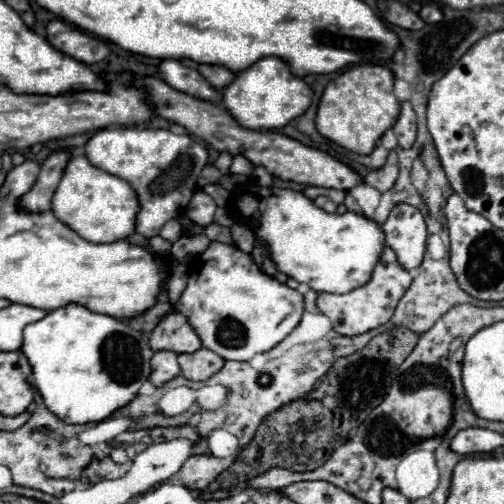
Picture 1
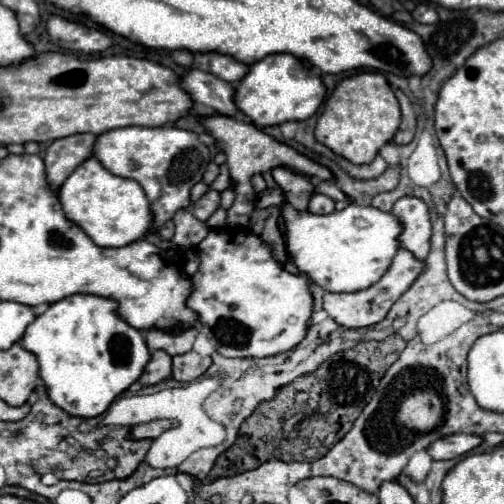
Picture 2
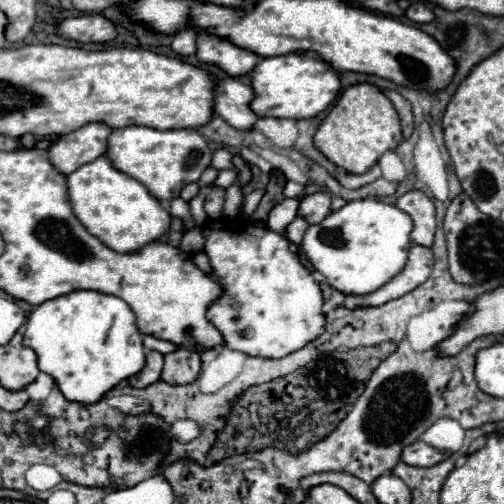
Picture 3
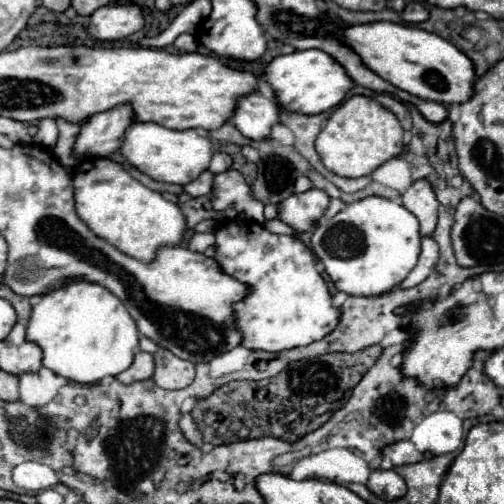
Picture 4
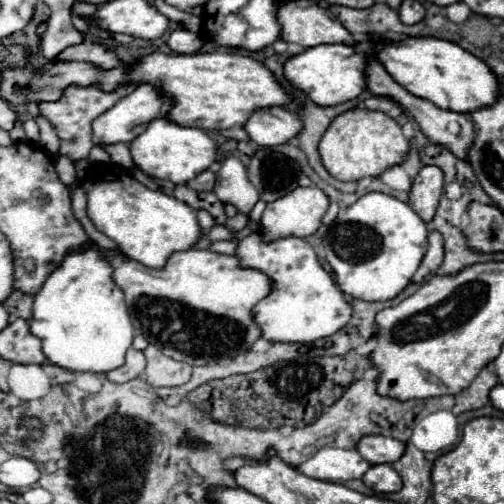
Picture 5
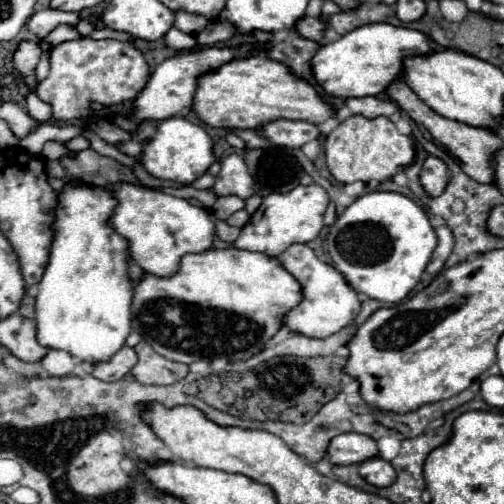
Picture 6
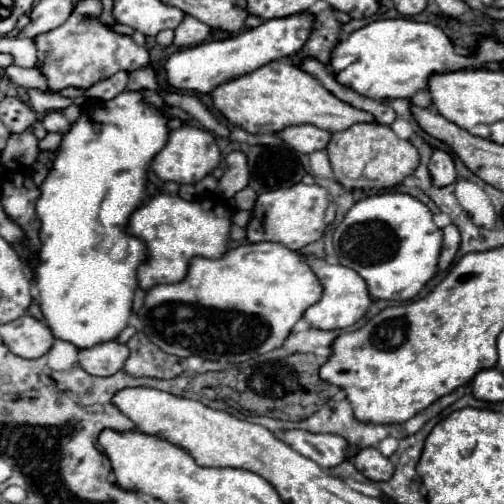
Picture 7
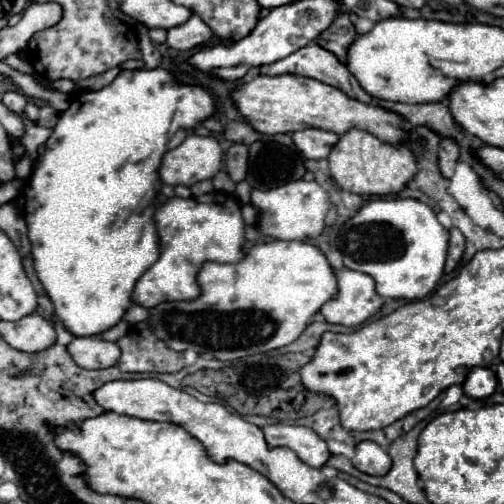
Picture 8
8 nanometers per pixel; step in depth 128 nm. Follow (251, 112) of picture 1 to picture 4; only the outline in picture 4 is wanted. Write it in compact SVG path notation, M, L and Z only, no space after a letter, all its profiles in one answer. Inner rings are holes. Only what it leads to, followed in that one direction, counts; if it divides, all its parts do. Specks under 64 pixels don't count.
M300 50L292 54L284 54L274 58L268 68L268 84L276 92L276 100L286 108L294 112L308 112L308 114L320 114L330 108L336 108L352 90L354 80L344 72L344 66L336 64L332 56L320 50Z

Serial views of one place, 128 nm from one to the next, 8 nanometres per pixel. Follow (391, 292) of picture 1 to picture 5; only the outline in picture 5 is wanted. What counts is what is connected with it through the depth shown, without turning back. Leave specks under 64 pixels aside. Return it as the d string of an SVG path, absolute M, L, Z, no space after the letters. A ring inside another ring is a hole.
M430 232L428 252L426 252L418 272L414 274L412 282L424 282L430 274L436 272L436 268L442 264L442 260L444 260L444 238L440 236L440 232Z

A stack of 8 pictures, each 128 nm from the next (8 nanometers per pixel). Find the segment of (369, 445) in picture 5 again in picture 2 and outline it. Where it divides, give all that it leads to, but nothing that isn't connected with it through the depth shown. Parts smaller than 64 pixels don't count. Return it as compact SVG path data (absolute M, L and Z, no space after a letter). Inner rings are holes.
M452 434L440 440L434 440L426 452L428 456L432 456L432 460L452 460L456 456L466 454L468 450L476 448L480 444L480 436L476 434Z

